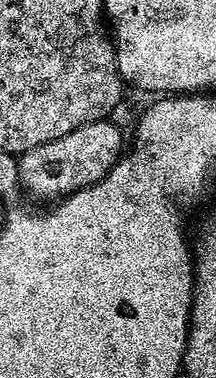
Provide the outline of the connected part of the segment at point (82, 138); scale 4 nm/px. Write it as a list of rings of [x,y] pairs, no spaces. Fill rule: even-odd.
[[[111,119],[95,120],[86,126],[78,126],[78,130],[70,130],[70,134],[62,134],[62,138],[54,138],[54,142],[42,142],[42,146],[34,146],[34,150],[26,150],[18,156],[18,179],[21,189],[28,192],[36,200],[55,202],[71,192],[82,190],[94,182],[98,182],[120,161],[126,148],[126,136],[120,133],[120,128],[112,124]]]

